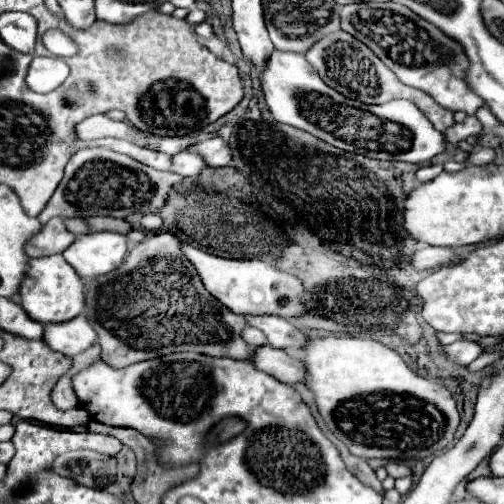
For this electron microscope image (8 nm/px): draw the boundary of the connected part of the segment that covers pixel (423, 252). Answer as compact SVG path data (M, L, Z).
M425 246L417 250L411 258L411 264L415 270L427 270L427 268L439 268L445 264L451 264L455 258L451 248L435 248L435 246Z

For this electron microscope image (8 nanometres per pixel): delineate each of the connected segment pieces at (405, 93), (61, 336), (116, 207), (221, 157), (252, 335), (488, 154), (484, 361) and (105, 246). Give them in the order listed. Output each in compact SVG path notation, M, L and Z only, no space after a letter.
M337 32L331 36L325 36L323 40L319 40L313 50L309 50L307 54L307 62L321 74L323 82L327 86L333 86L337 92L345 94L347 98L353 100L361 100L365 104L385 104L389 100L397 100L397 98L405 98L411 100L427 118L429 122L439 130L447 130L455 120L453 120L453 112L439 106L429 94L405 86L403 82L399 82L399 78L357 38L353 38L347 32Z
M81 314L67 322L45 324L43 340L51 350L57 350L65 356L73 356L89 348L97 340L97 334L89 326L87 318Z
M85 148L73 154L73 158L67 162L63 180L59 182L45 210L37 218L41 220L41 224L45 224L53 216L59 216L59 218L69 218L69 216L125 218L135 212L137 214L155 212L157 208L163 206L169 188L177 182L181 182L181 176L149 168L125 154L117 154L105 148Z
M215 136L215 138L209 138L209 140L199 140L195 142L193 146L187 148L187 152L193 152L193 154L199 154L207 166L211 168L219 168L219 166L227 166L231 162L231 154L229 154L229 148L225 146L225 142Z
M245 328L245 330L241 332L241 336L243 336L243 340L245 340L249 346L253 346L253 348L263 346L263 344L267 342L267 338L265 338L257 328Z
M479 148L477 152L469 154L469 162L475 166L487 166L495 160L495 150L493 148Z
M493 352L491 354L483 353L476 360L474 360L471 364L469 364L467 368L471 372L477 372L485 368L486 366L493 364L494 362L496 362L497 360L501 358L502 356L498 352Z
M93 232L81 234L61 254L75 272L85 280L93 280L109 270L121 266L127 254L127 238L117 232Z

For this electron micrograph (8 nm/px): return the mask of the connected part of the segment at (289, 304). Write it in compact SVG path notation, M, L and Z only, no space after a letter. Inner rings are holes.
M181 242L181 250L187 256L187 260L195 266L205 290L235 314L277 314L283 318L293 318L301 314L301 310L305 310L301 302L301 282L297 282L297 278L293 278L291 274L281 272L267 260L219 258L201 252L199 248L187 242Z

